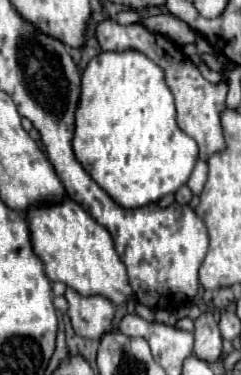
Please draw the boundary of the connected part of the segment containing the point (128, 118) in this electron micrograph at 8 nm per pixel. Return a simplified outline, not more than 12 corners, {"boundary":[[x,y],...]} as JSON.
{"boundary":[[101,52],[75,156],[119,206],[177,192],[199,156],[163,68]]}

